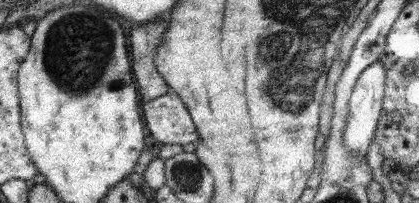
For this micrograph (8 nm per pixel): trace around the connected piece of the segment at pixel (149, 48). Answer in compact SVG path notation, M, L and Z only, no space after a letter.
M158 17L130 30L135 77L145 102L171 92L166 79L155 65L156 51L169 24L166 20L168 18Z

